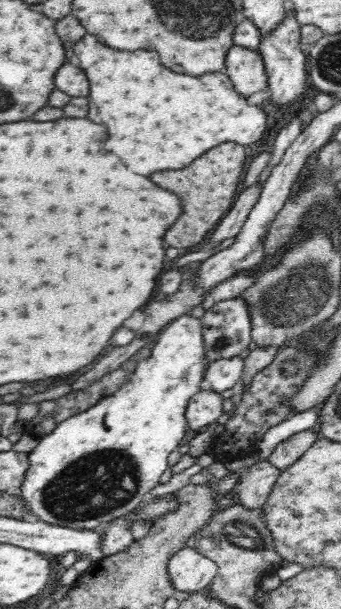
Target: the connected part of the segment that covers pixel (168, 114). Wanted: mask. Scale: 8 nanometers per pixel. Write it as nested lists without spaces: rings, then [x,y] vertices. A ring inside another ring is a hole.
[[[92,34],[84,36],[78,44],[74,44],[74,52],[80,60],[80,68],[84,68],[90,80],[88,118],[96,124],[108,126],[110,140],[108,136],[106,140],[102,140],[106,154],[108,150],[112,150],[136,174],[152,176],[154,172],[160,172],[160,170],[180,170],[184,166],[190,166],[198,156],[202,156],[204,152],[212,150],[214,146],[222,142],[238,142],[246,146],[246,144],[258,142],[266,130],[266,112],[258,106],[250,106],[246,98],[234,90],[225,72],[206,74],[200,78],[182,76],[162,66],[156,52],[112,50],[100,44]]]

